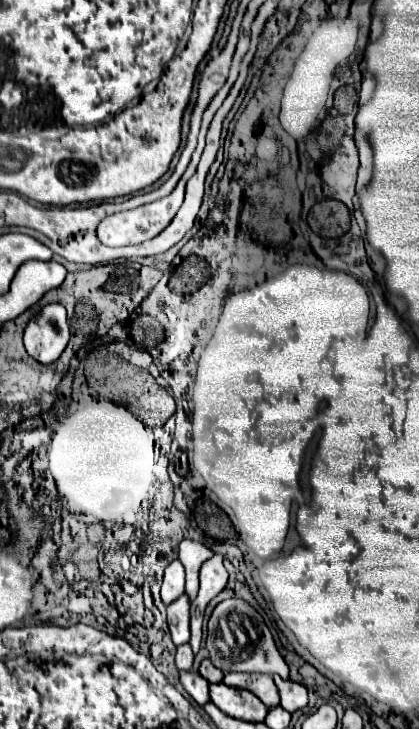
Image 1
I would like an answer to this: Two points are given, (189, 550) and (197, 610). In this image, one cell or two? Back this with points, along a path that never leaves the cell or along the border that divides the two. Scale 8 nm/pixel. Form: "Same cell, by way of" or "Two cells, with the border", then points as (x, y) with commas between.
Two cells, with the border (191, 600), (194, 600), (196, 598), (196, 595), (199, 591), (199, 572), (202, 568), (202, 565), (208, 559), (211, 559), (215, 554)

